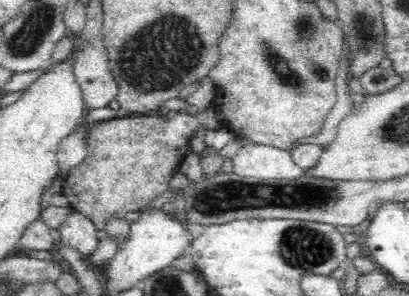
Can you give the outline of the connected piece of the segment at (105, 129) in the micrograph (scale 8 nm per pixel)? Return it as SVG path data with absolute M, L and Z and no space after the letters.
M213 107L200 111L196 116L179 111L170 120L135 114L99 121L96 126L86 127L86 159L70 170L70 174L63 180L64 188L61 192L68 199L70 207L76 207L78 211L88 215L99 230L105 229L112 218L123 218L129 211L140 211L156 196L168 190L170 180L190 146L188 141L192 131L201 125L208 126L210 130L217 130L224 122Z

